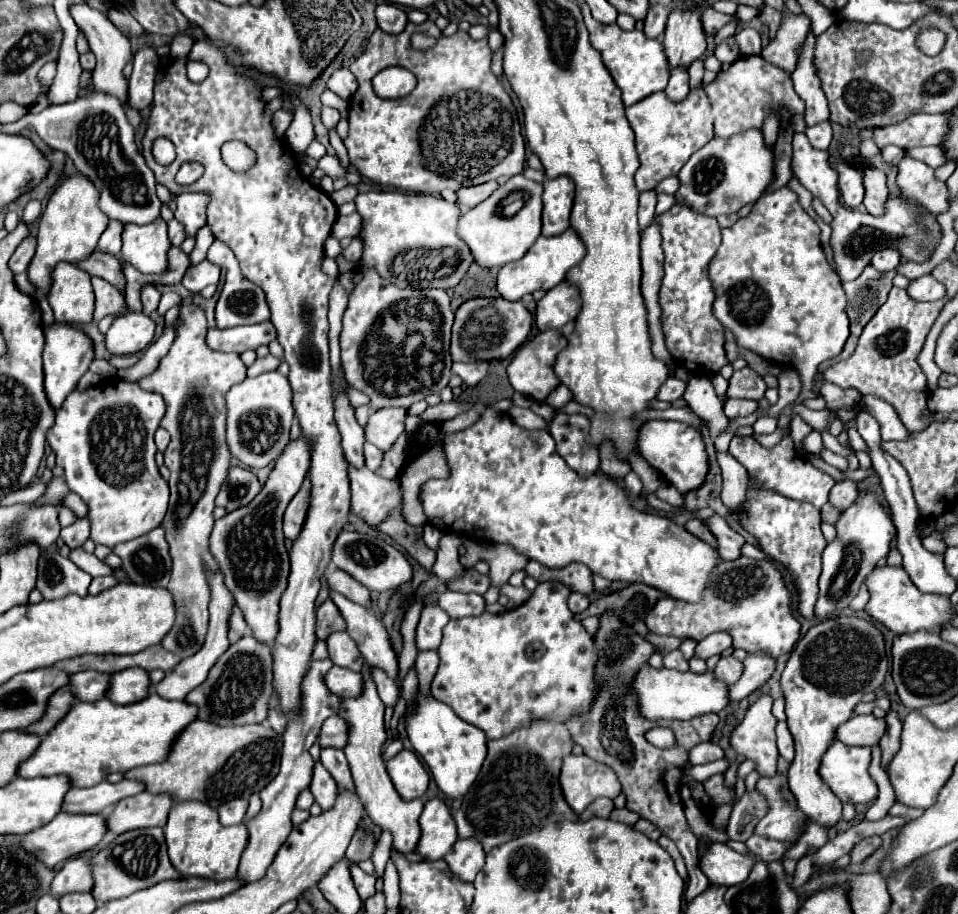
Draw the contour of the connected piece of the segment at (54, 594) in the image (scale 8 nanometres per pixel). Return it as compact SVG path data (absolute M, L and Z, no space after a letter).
M59 552L41 554L37 590L45 600L59 600L69 594L87 596L89 584L91 576L69 558L63 558Z

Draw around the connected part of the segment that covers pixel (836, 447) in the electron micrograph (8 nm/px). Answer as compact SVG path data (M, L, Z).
M827 426L822 432L822 438L823 438L823 443L825 444L825 447L827 449L830 449L831 451L840 454L842 456L847 457L851 452L854 452L853 450L849 450L844 448L842 445L839 444L837 441L837 438L832 436L829 433L829 426Z

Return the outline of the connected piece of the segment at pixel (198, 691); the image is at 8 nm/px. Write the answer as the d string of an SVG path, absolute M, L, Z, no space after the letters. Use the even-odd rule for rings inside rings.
M243 636L237 644L231 644L227 652L215 662L207 680L197 686L185 698L187 704L199 708L197 720L205 720L217 726L243 726L261 724L267 718L267 702L273 694L273 656L269 646L259 644L253 636Z

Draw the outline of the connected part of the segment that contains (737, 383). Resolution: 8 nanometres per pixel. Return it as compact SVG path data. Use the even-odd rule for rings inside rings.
M749 366L737 370L731 380L729 380L729 388L727 388L727 396L729 398L753 398L753 400L761 400L765 394L767 386L765 380Z

